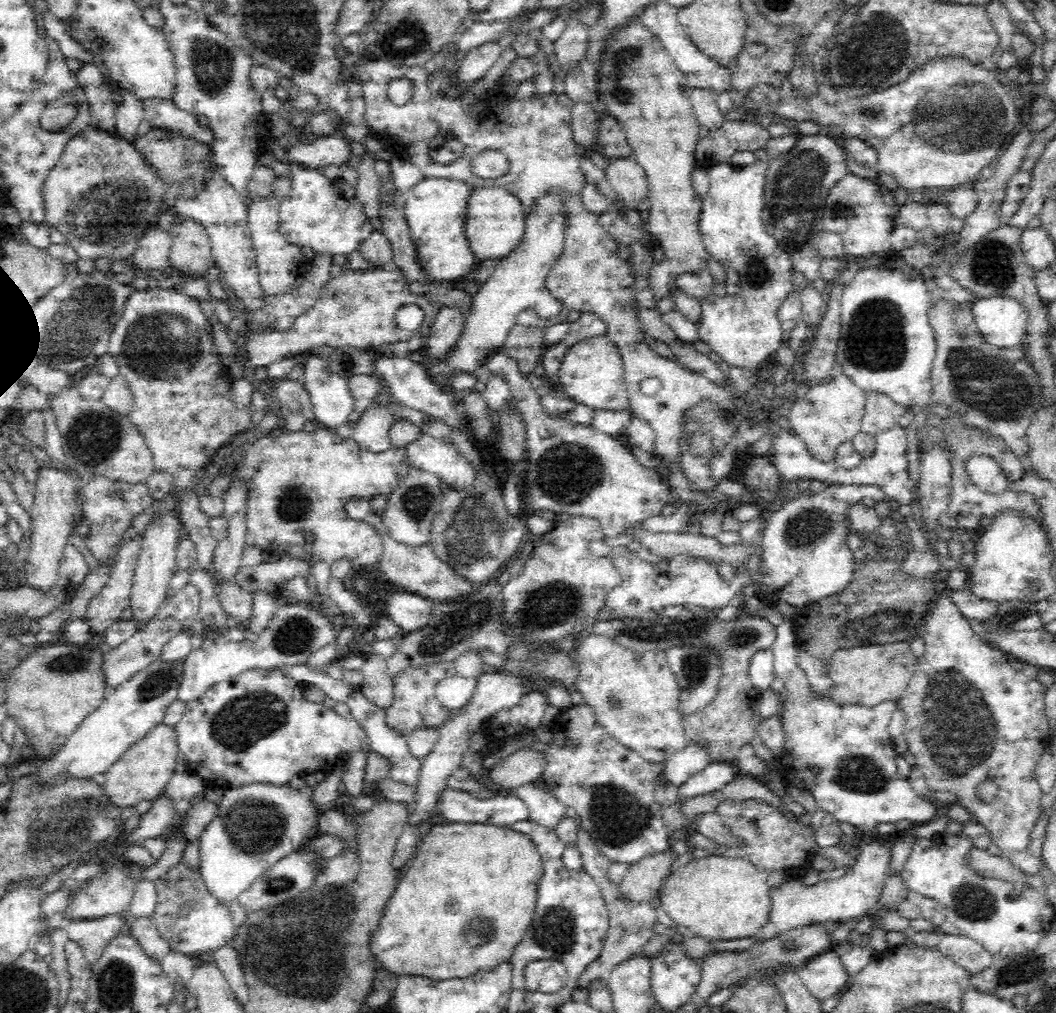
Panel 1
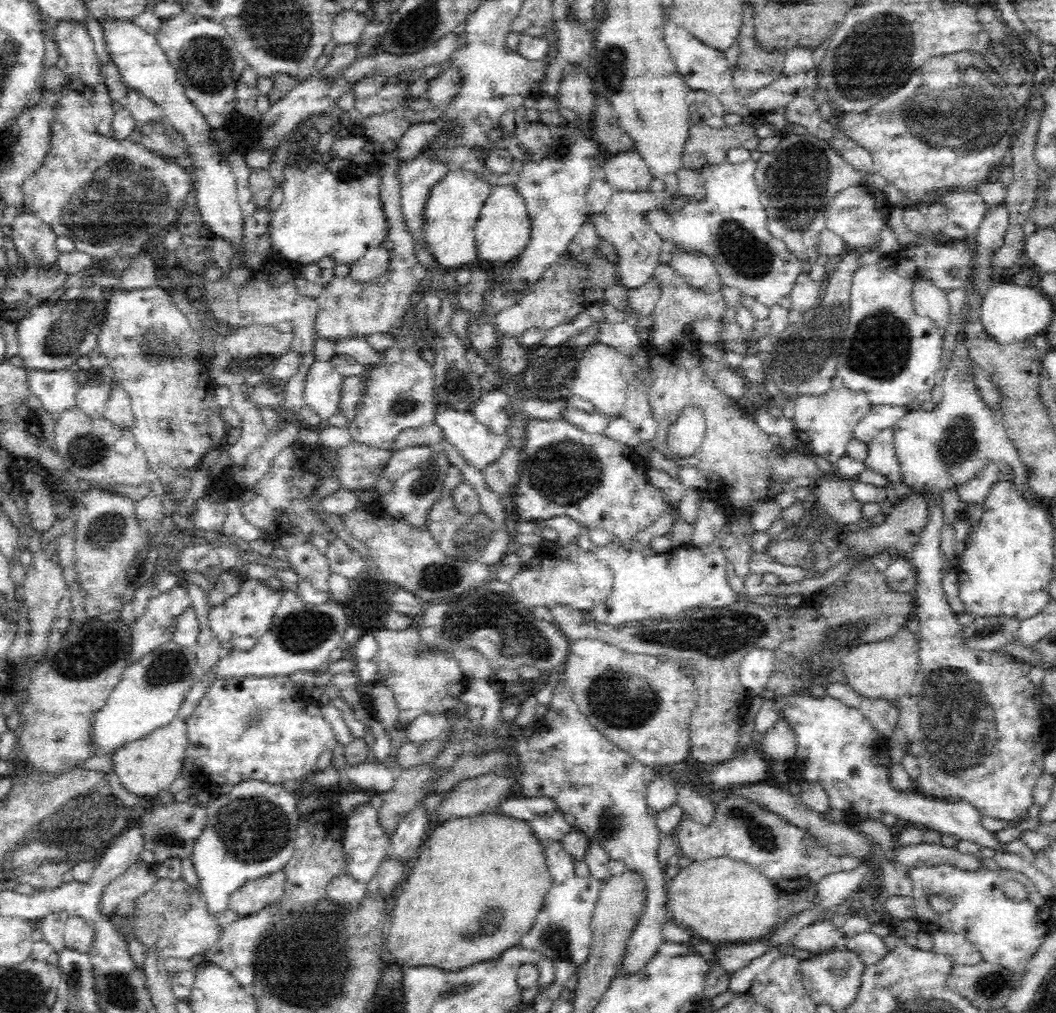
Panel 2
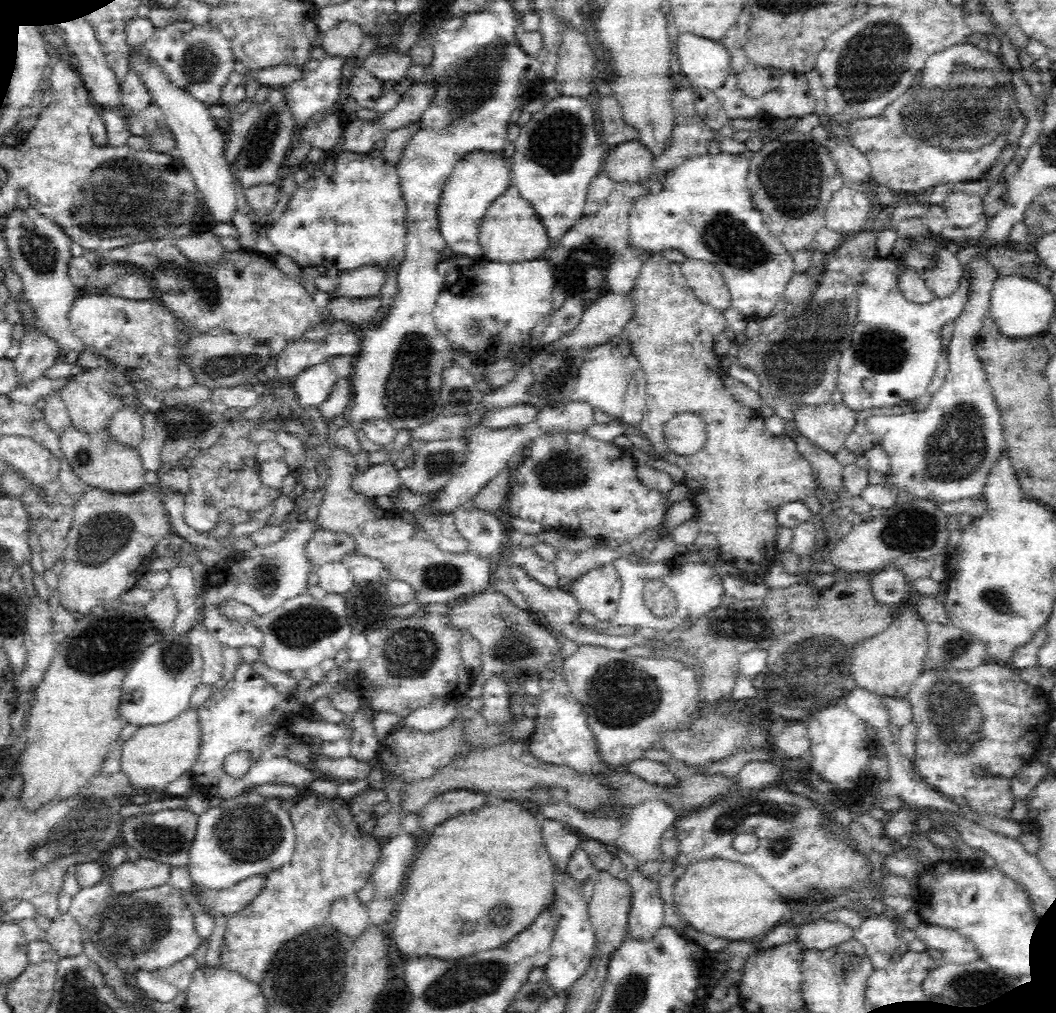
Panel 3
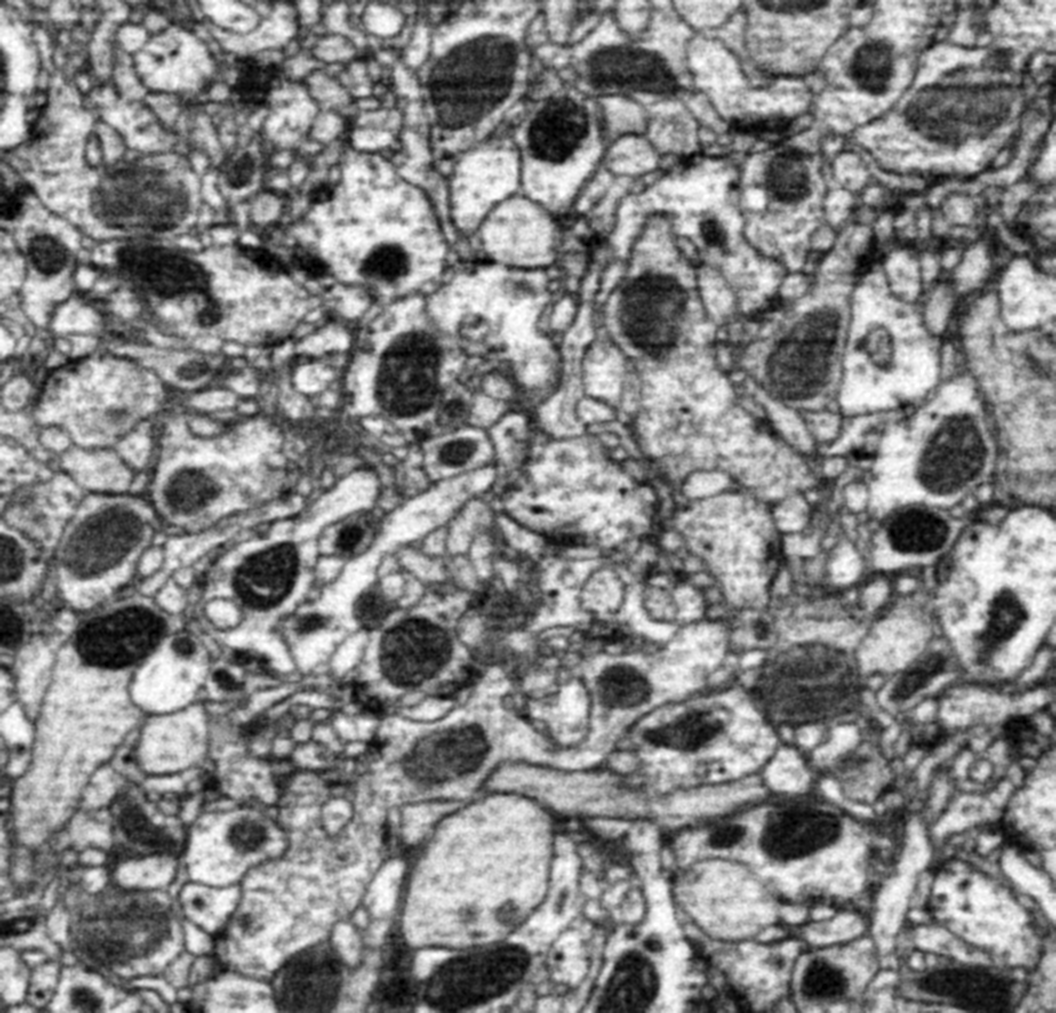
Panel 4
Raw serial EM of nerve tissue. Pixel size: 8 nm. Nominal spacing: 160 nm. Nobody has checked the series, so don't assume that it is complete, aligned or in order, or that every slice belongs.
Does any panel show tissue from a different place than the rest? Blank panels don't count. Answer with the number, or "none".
none

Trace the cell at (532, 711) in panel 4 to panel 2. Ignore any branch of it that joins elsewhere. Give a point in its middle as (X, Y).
(570, 760)

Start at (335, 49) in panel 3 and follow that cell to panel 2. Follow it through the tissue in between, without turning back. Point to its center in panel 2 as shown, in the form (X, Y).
(348, 28)

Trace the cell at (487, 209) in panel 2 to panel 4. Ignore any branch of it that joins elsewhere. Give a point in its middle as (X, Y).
(517, 233)

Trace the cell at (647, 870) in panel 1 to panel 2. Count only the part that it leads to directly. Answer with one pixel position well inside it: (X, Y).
(620, 906)

